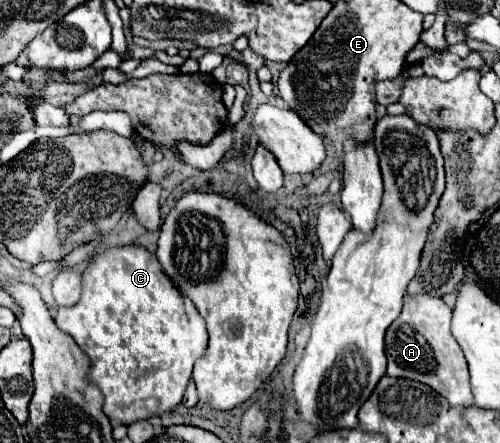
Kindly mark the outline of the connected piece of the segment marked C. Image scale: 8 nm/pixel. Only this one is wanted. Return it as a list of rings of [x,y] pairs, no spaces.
[[[119,246],[101,252],[93,258],[89,268],[83,272],[81,300],[71,308],[59,308],[55,316],[57,326],[71,334],[77,346],[89,356],[91,370],[87,382],[97,386],[103,396],[103,412],[111,424],[133,424],[151,416],[161,416],[173,410],[191,380],[193,364],[207,350],[207,324],[187,296],[173,286],[163,274],[159,260],[141,246]]]

